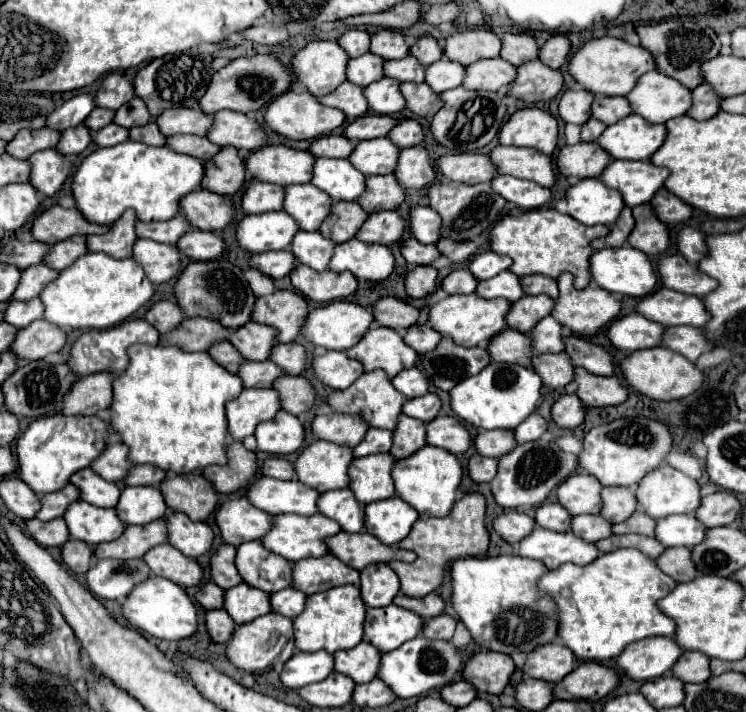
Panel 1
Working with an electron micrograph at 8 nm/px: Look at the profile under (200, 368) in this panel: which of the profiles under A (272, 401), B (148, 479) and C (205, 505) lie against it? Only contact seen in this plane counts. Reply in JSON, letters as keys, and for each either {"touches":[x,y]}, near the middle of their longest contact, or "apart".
{"A":{"touches":[225,412]},"B":{"touches":[155,466]},"C":{"touches":[184,473]}}

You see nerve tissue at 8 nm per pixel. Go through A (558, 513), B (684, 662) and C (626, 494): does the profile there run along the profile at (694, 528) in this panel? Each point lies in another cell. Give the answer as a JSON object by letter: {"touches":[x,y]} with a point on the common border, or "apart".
{"A":"apart","B":"apart","C":"apart"}

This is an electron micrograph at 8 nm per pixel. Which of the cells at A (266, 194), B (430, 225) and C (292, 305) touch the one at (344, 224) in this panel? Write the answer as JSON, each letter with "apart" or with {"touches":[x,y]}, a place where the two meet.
{"A":"apart","B":"apart","C":"apart"}

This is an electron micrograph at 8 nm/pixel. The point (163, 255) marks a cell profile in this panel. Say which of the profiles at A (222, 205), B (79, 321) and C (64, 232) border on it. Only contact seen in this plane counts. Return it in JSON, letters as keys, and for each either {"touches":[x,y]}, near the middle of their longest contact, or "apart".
{"A":"apart","B":{"touches":[144,271]},"C":"apart"}

